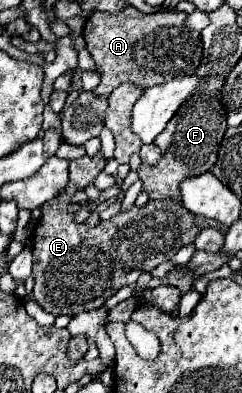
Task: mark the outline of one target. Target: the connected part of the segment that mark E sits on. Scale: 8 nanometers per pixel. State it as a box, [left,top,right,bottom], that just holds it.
[33,154,199,316]

